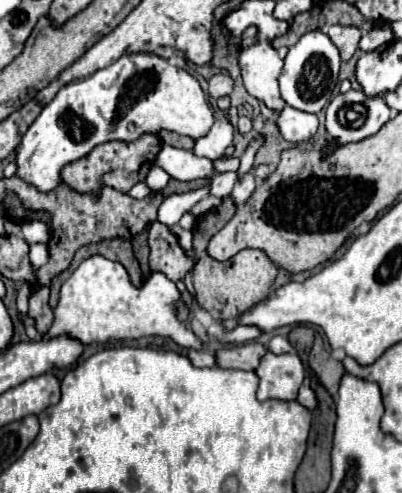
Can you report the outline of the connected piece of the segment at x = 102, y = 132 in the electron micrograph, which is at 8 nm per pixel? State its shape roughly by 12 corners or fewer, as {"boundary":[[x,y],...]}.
{"boundary":[[129,53],[59,89],[17,147],[39,191],[99,143],[213,121],[193,75]]}

